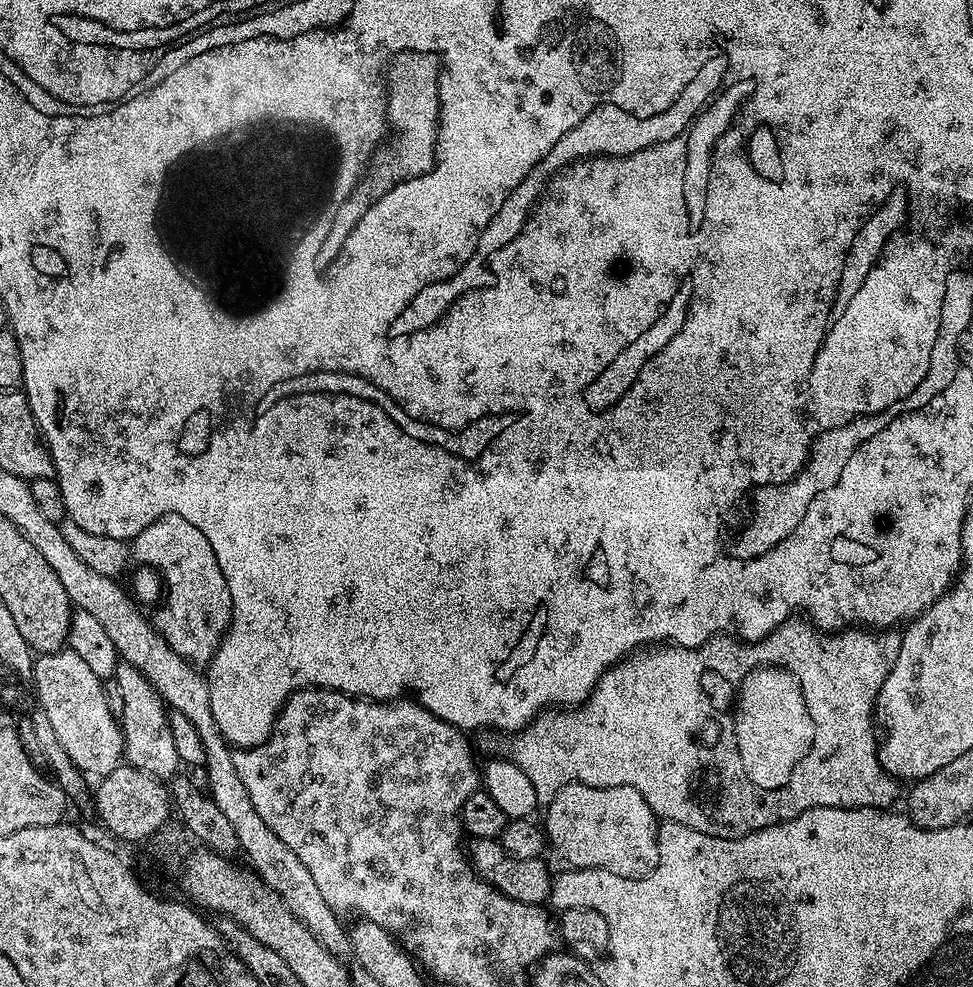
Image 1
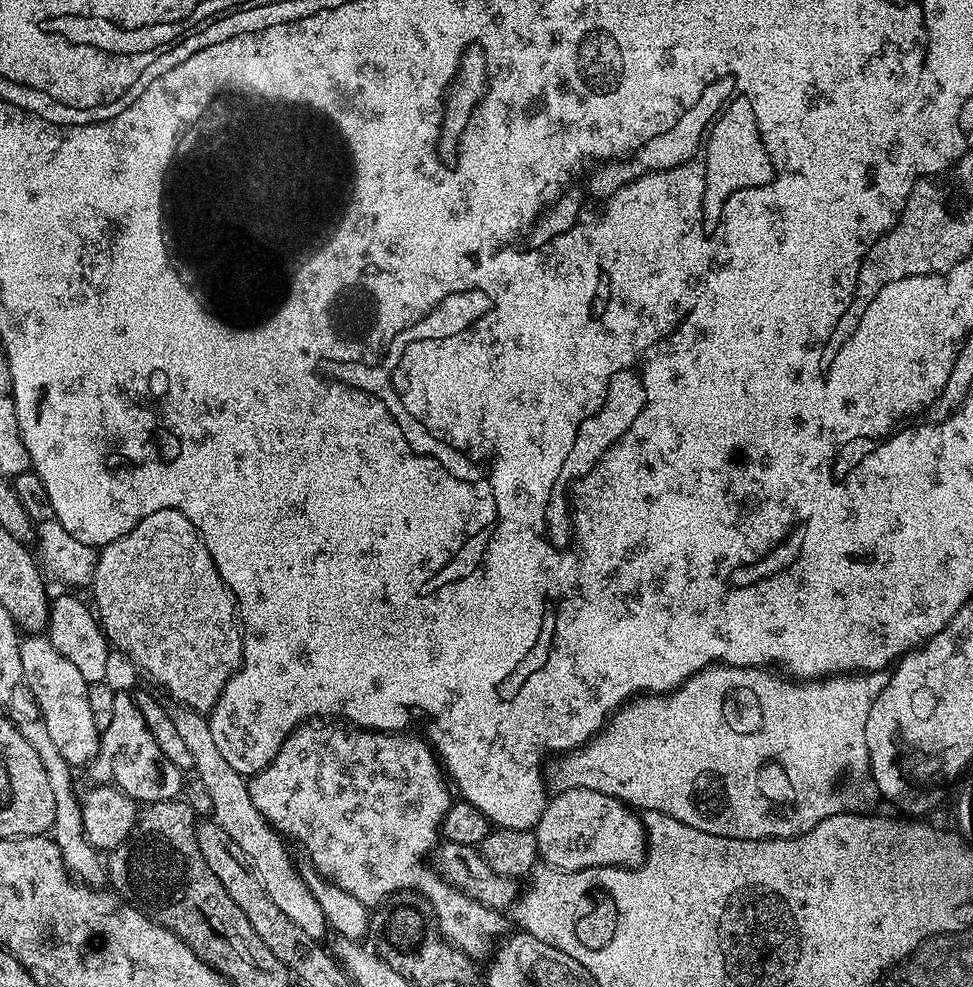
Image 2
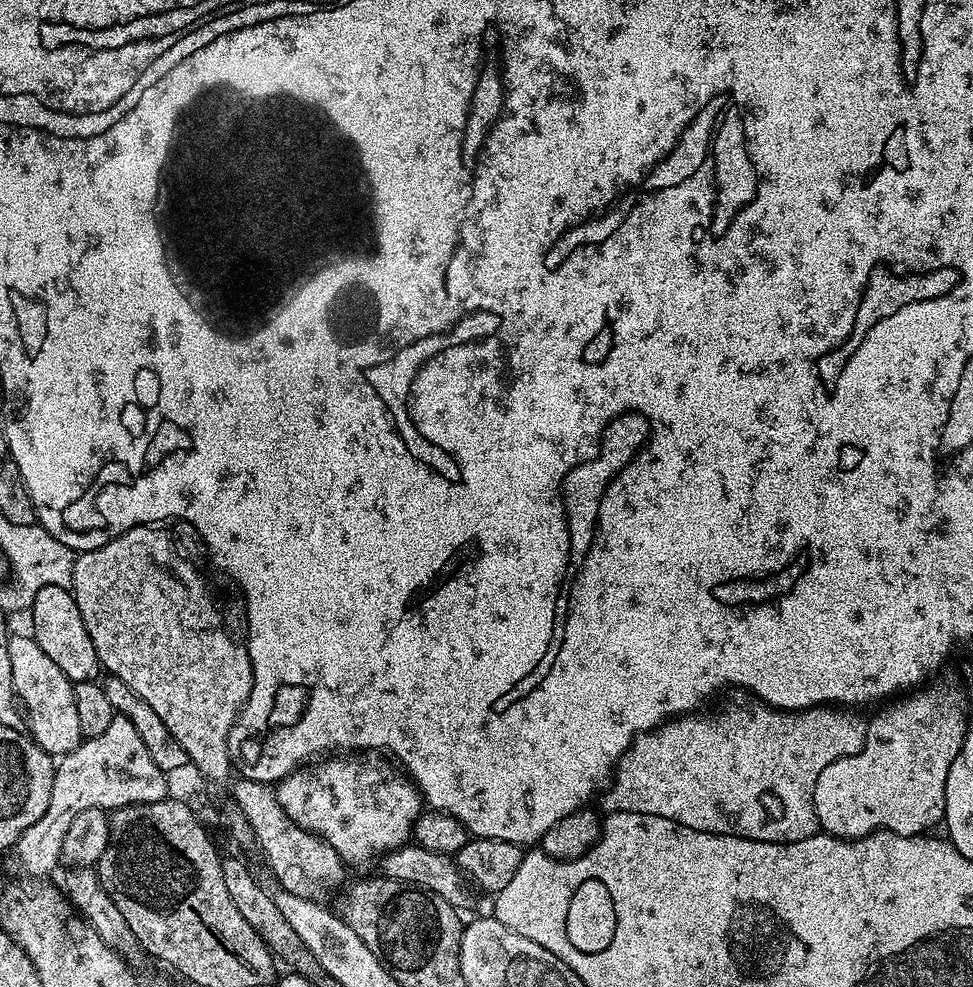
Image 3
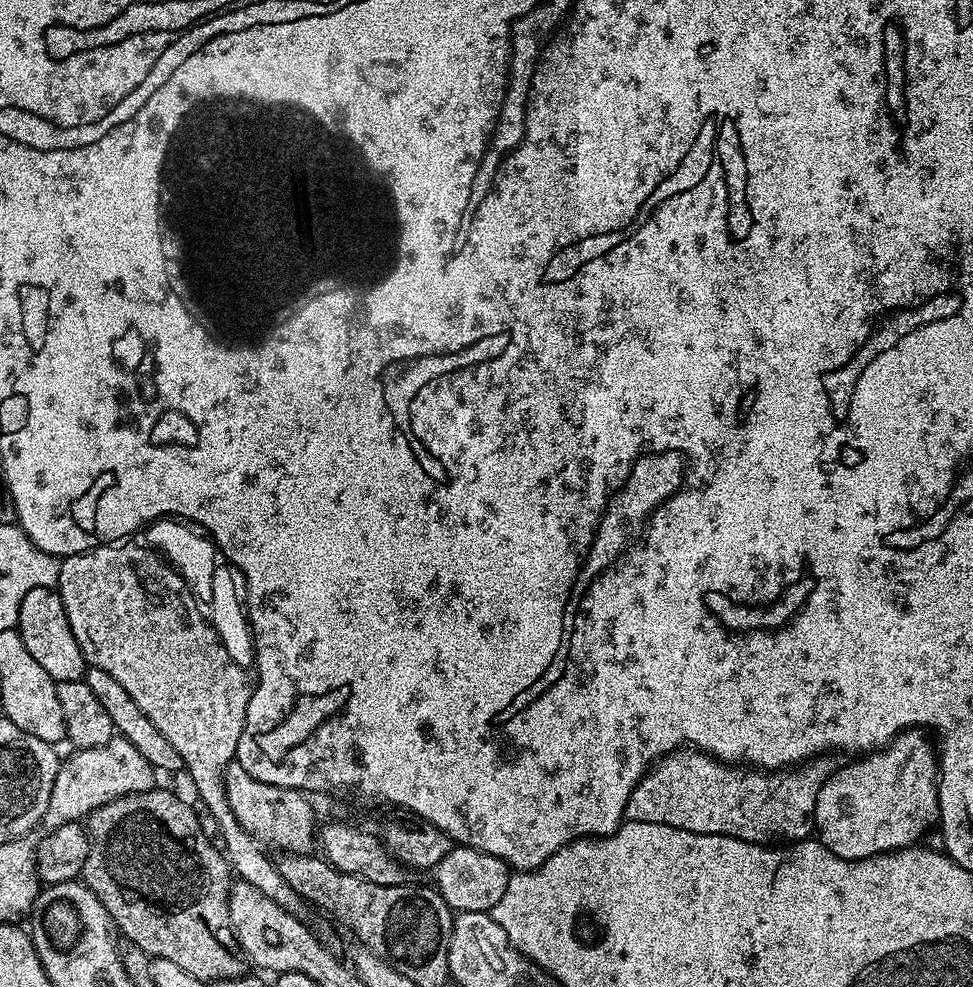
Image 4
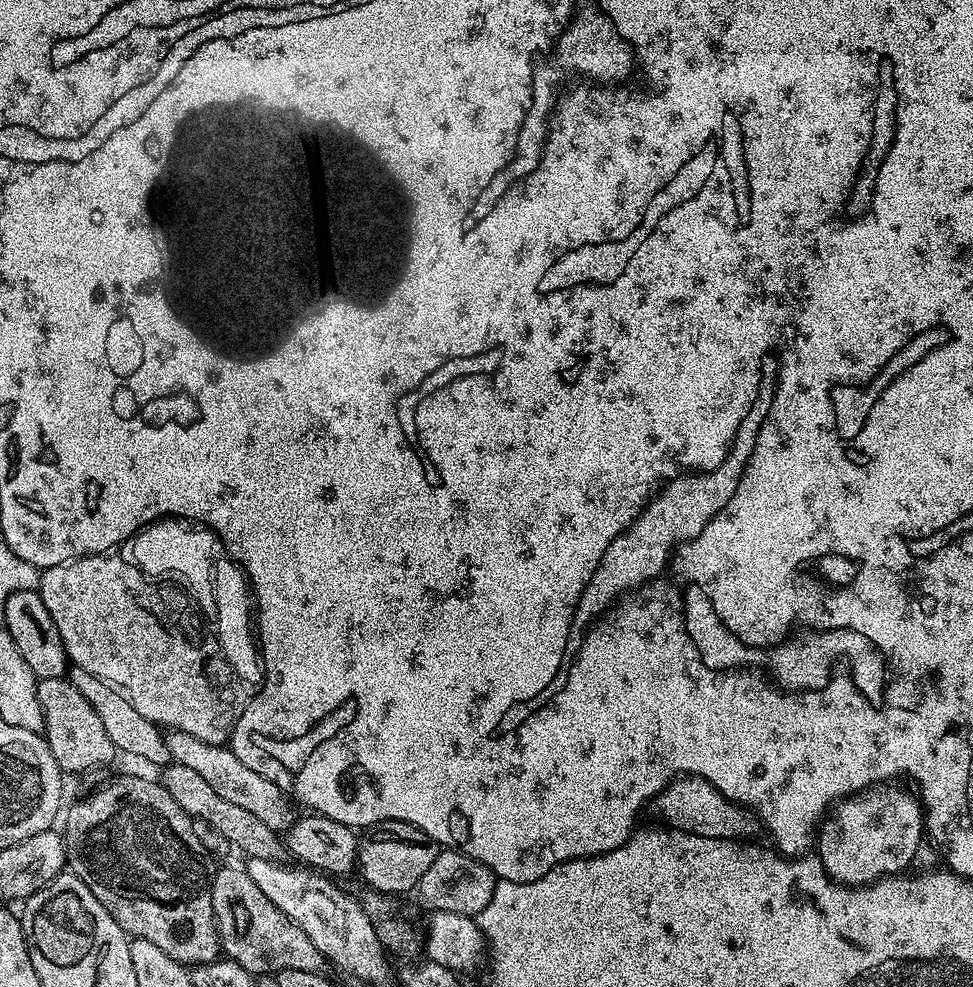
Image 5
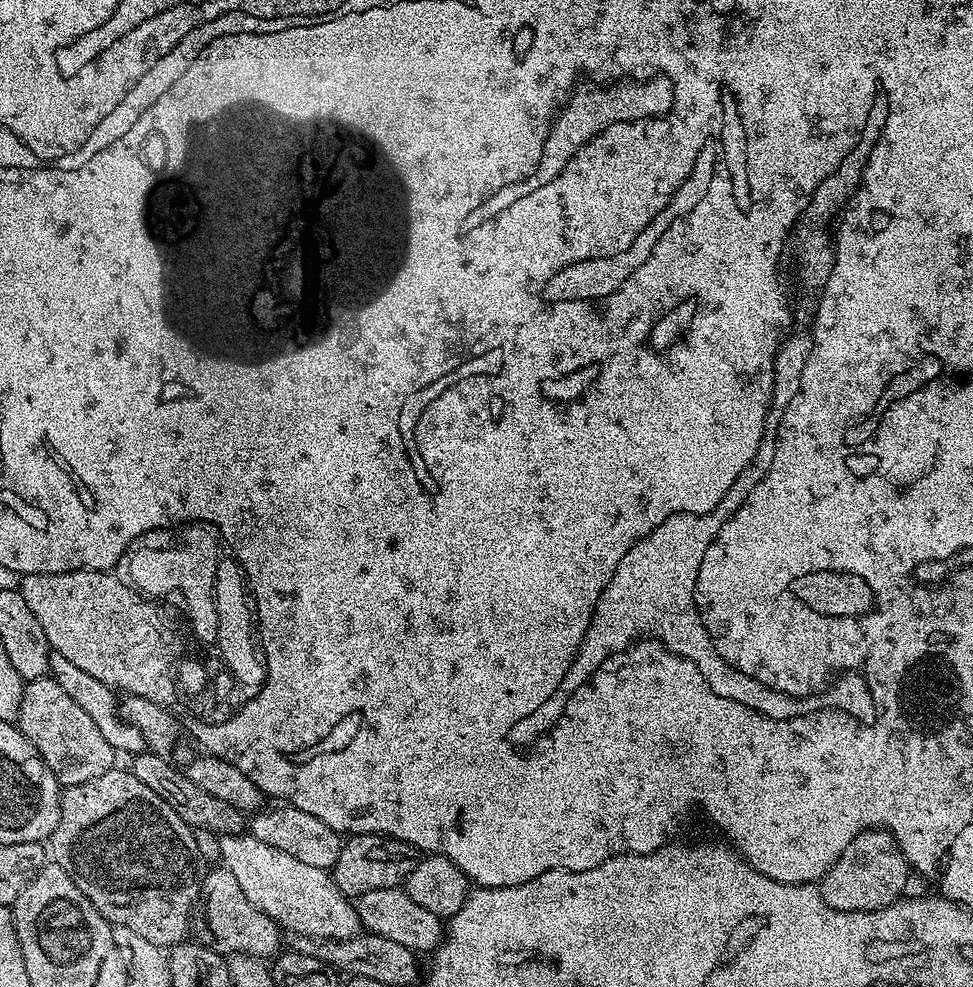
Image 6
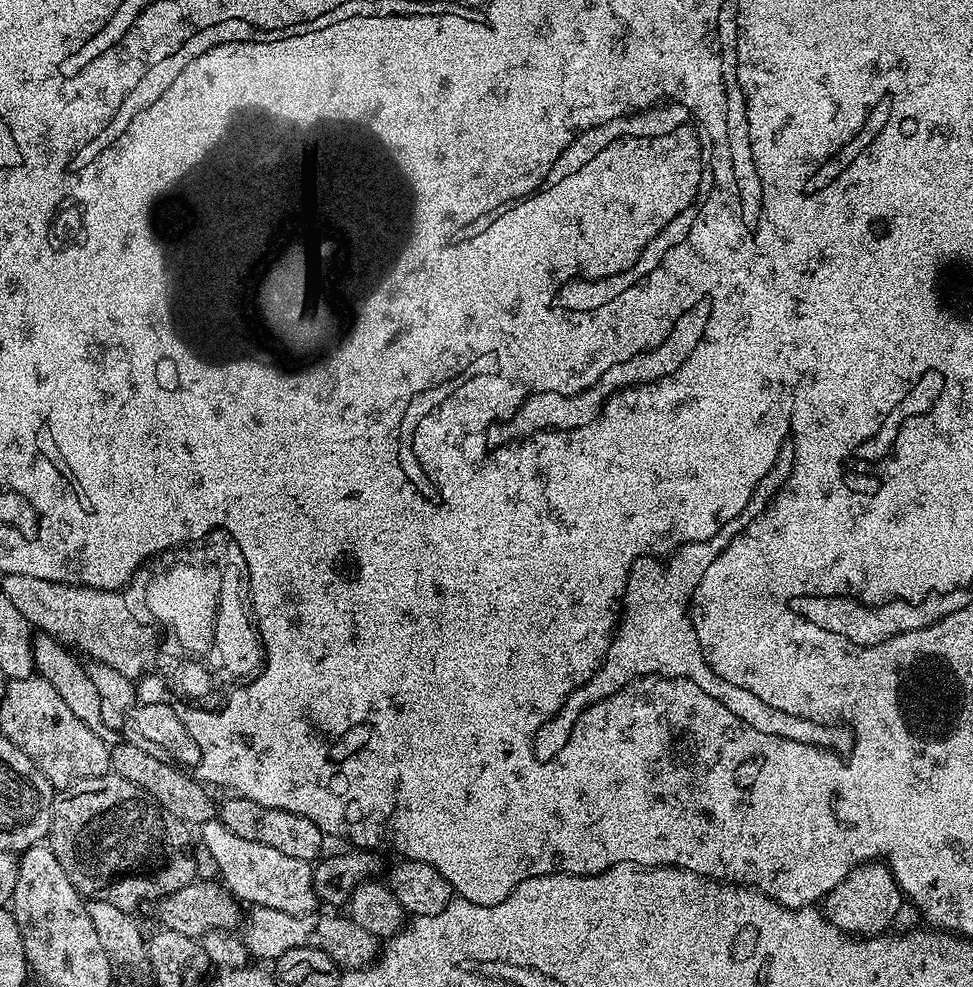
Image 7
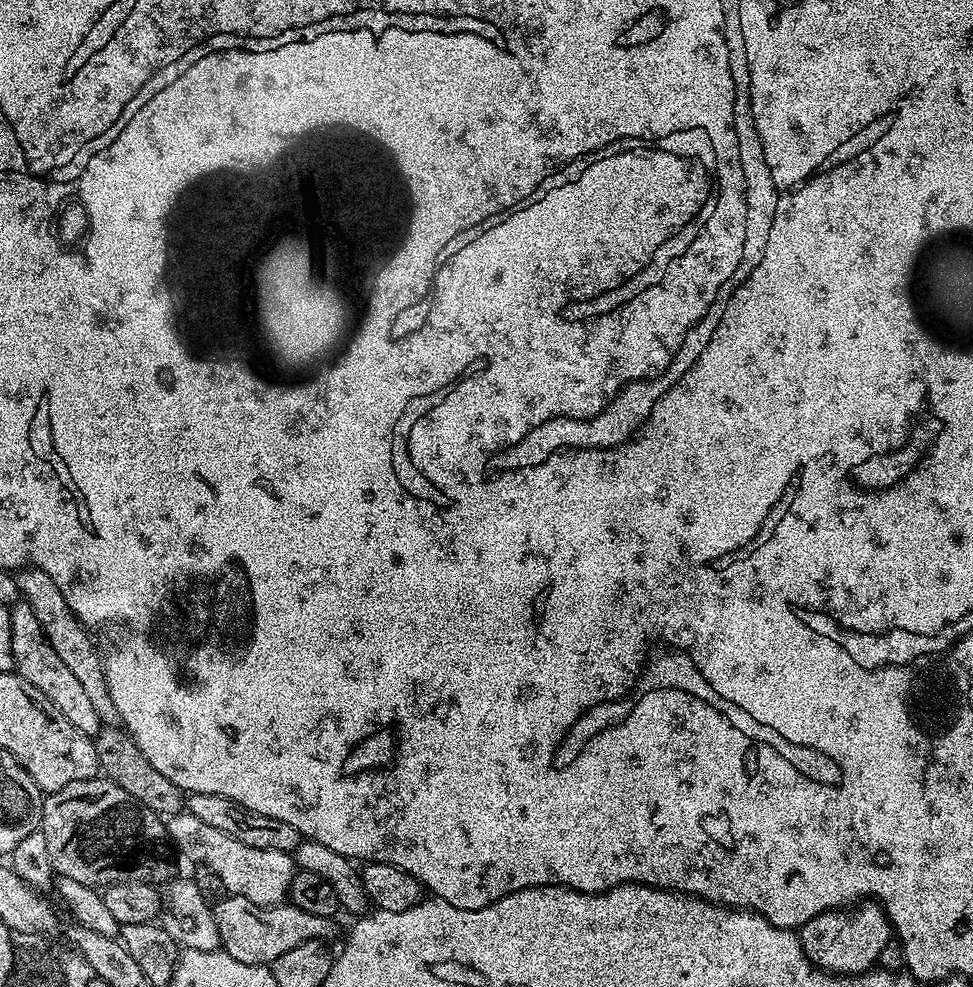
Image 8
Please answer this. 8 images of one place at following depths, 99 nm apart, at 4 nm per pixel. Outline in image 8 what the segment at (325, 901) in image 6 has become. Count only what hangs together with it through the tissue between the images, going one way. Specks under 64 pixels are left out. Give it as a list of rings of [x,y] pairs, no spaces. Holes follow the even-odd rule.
[[[181,810],[171,817],[166,827],[177,849],[185,848],[197,860],[195,863],[199,867],[214,870],[214,874],[222,878],[225,893],[241,896],[258,906],[267,908],[288,900],[288,888],[292,885],[292,878],[298,871],[289,853],[246,846],[246,842],[238,842],[238,838],[230,838],[230,834],[222,834],[222,830],[214,830],[214,826],[206,826],[206,822],[198,822],[198,818],[194,818],[194,814],[186,810]]]

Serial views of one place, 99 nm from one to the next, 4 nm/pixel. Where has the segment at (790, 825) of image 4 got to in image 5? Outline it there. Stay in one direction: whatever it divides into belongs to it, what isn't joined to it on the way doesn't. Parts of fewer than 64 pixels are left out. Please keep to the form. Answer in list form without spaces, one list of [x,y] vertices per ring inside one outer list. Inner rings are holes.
[[[680,776],[673,780],[663,792],[659,792],[656,796],[654,808],[660,811],[660,816],[664,819],[661,821],[667,827],[698,834],[702,838],[740,840],[747,837],[744,835],[747,834],[753,820],[749,809],[741,808],[740,805],[725,798],[719,788],[715,788],[700,776]]]

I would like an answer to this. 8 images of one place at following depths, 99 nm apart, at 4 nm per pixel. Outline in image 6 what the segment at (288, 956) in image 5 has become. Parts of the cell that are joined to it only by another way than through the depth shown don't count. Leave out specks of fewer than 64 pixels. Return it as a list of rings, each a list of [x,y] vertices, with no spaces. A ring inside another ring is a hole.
[[[213,868],[216,869],[209,876],[207,873],[203,877],[200,898],[194,905],[194,915],[190,920],[195,939],[221,954],[250,954],[263,960],[275,957],[282,948],[280,925],[262,914],[262,910],[258,910],[258,906],[254,906],[254,902],[250,902],[246,894],[242,894],[242,886],[238,886],[234,874],[230,874],[228,868]]]

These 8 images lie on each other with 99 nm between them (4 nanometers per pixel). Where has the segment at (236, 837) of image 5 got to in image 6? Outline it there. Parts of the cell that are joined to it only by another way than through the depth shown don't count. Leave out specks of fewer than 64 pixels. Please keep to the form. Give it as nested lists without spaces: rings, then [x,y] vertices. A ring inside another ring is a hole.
[[[147,750],[140,753],[139,756],[133,756],[130,760],[130,771],[138,778],[138,782],[143,782],[145,786],[150,786],[158,798],[165,800],[172,807],[174,814],[182,818],[192,829],[201,832],[212,832],[215,836],[238,836],[245,831],[246,816],[241,809],[230,806],[222,798],[214,798],[214,794],[202,790],[183,771],[180,772],[165,757],[156,756]]]

